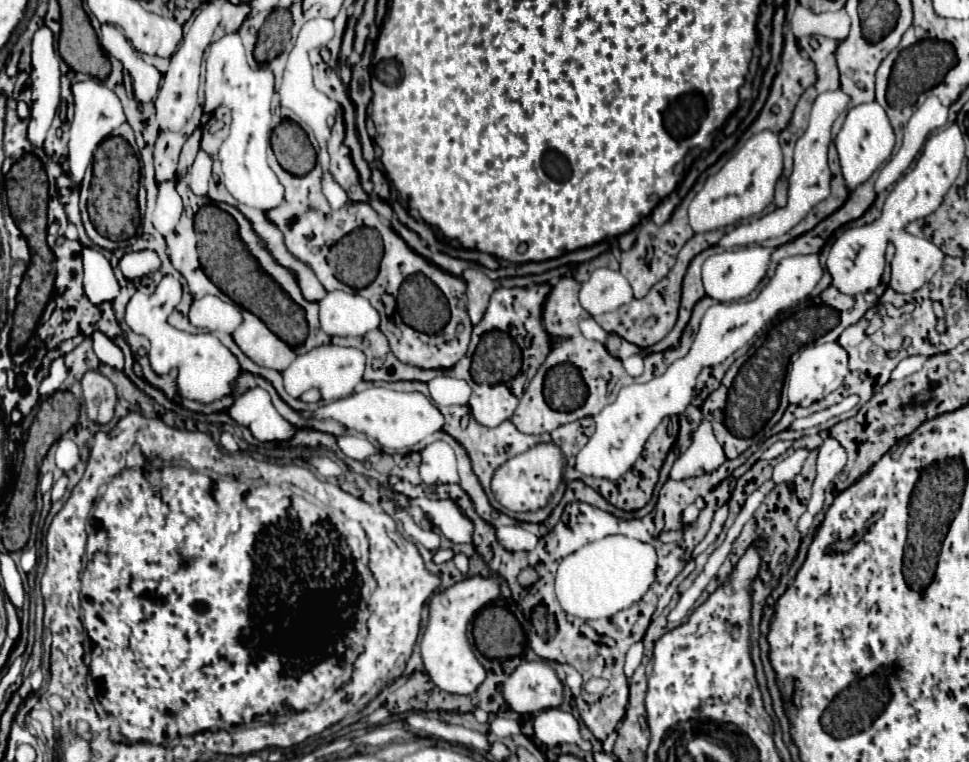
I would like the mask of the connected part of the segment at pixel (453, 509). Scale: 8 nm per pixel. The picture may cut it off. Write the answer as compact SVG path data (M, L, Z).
M418 497L412 501L414 505L420 505L426 515L434 521L434 525L440 529L440 533L450 539L452 543L472 543L474 525L472 521L462 513L460 505L454 499L428 499Z

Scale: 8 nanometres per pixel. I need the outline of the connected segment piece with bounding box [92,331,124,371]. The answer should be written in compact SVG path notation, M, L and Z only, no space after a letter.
M96 331L92 335L92 339L94 339L94 351L96 351L98 359L102 363L122 371L124 369L124 353L120 351L120 347L112 339L108 339L102 331Z

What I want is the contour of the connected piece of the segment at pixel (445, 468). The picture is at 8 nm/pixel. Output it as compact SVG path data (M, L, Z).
M434 441L426 449L420 451L420 477L428 485L444 485L458 483L456 471L456 455L454 449L444 441Z

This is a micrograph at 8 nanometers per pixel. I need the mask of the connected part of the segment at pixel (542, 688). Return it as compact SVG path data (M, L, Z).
M546 661L522 663L504 683L504 699L519 715L560 707L562 683Z

